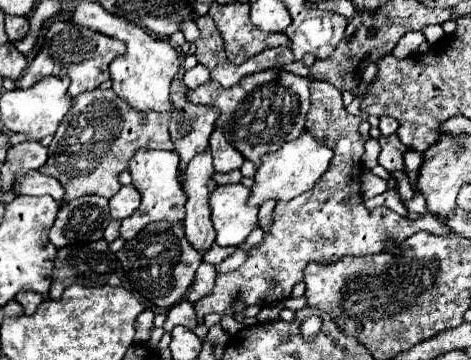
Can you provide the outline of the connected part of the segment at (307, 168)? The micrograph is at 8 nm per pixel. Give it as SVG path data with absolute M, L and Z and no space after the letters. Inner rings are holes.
M307 131L303 135L299 135L299 139L283 143L283 147L279 151L263 157L263 163L259 165L259 169L255 173L255 187L251 189L249 203L261 205L267 199L287 201L287 199L301 195L303 191L311 189L317 183L317 179L327 171L331 155L333 155L333 151L329 147L325 147L323 143L317 143L317 139L313 139L313 135L309 135Z

